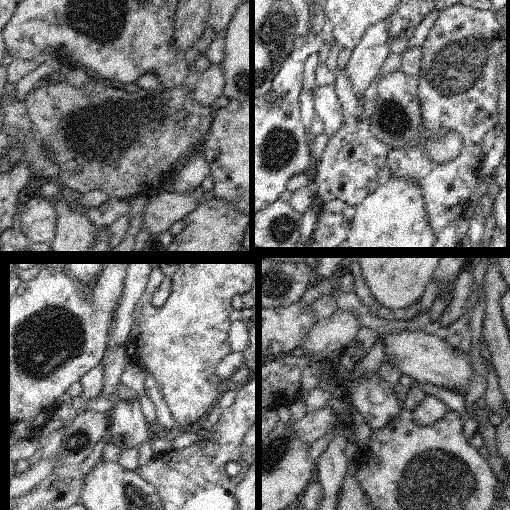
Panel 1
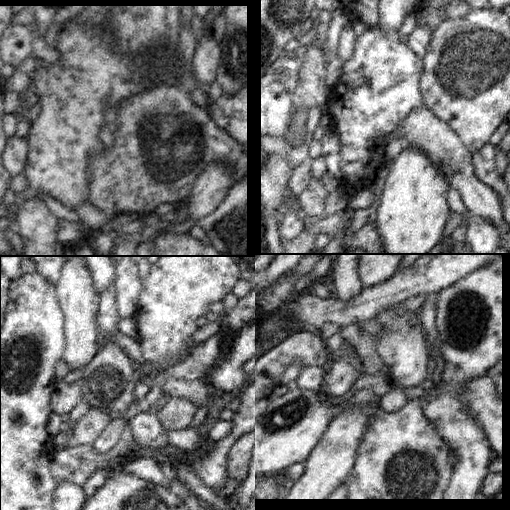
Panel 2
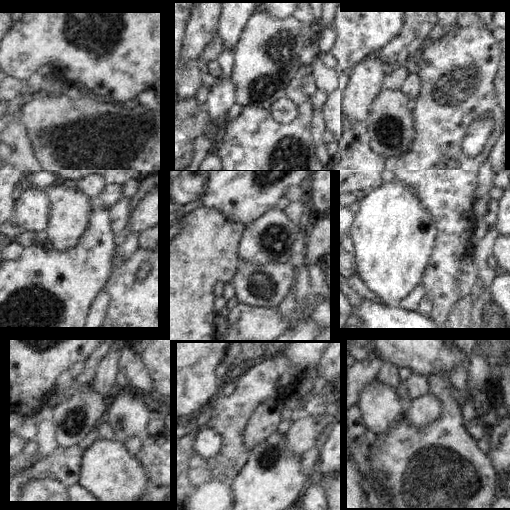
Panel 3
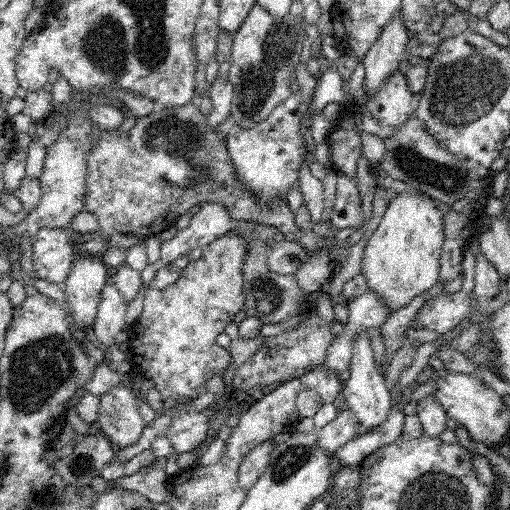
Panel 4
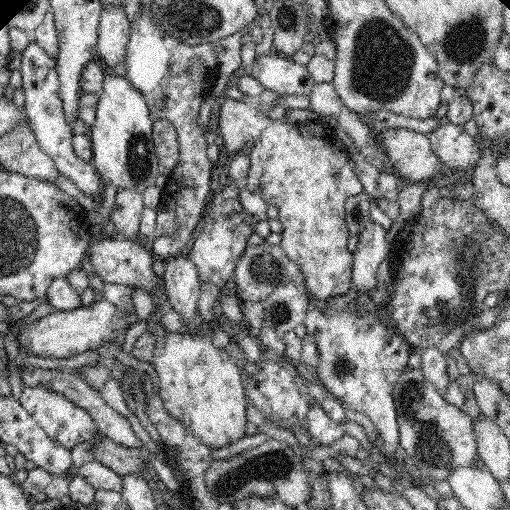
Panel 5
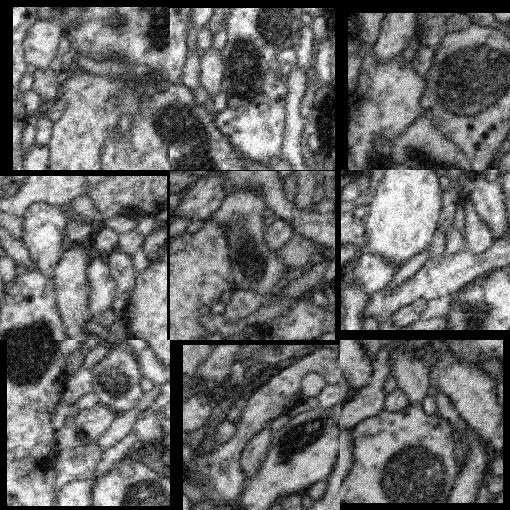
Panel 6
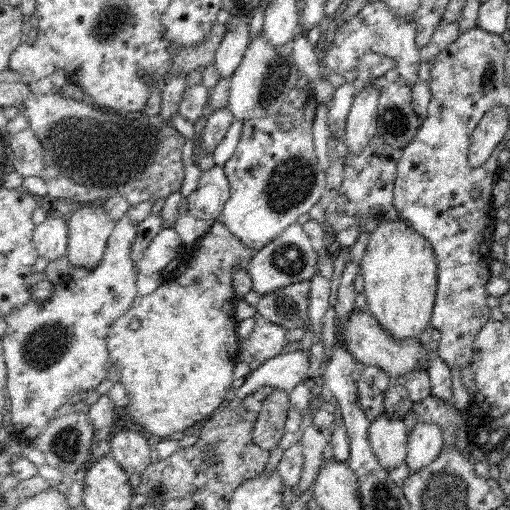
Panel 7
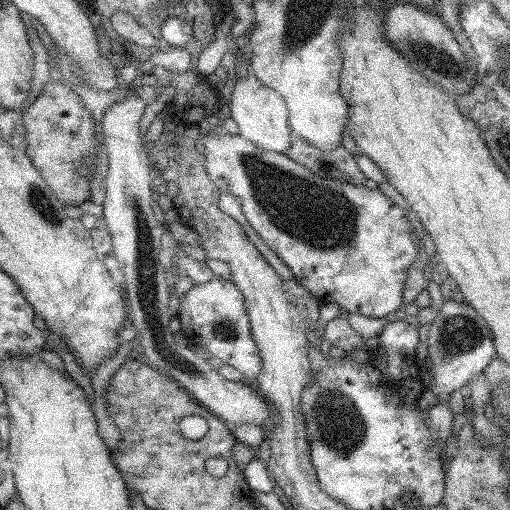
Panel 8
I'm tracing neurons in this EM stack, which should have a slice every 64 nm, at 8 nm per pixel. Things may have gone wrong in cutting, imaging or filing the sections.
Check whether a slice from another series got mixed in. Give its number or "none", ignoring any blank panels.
8

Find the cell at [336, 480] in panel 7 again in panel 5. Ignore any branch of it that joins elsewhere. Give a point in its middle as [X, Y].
[17, 152]

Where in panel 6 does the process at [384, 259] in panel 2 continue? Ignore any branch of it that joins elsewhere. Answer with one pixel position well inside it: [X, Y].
[374, 273]

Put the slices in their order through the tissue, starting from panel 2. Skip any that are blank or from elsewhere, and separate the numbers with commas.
2, 6, 4, 5, 1, 3, 7

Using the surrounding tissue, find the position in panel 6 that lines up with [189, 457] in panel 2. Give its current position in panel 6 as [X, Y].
[201, 460]

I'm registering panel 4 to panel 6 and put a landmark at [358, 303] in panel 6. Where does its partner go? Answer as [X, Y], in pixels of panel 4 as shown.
[364, 335]

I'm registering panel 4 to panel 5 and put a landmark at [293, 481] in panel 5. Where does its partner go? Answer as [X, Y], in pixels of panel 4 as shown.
[401, 130]

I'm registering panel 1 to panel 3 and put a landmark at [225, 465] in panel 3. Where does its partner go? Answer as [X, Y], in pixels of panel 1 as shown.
[227, 471]

